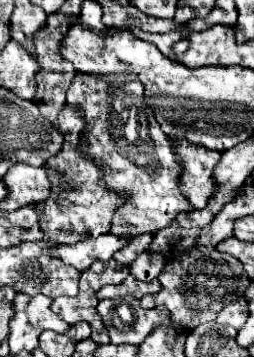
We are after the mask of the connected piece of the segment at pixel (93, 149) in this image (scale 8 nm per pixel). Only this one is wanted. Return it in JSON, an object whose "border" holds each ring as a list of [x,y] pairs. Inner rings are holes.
{"border":[[[77,74],[67,90],[67,102],[79,106],[87,118],[83,146],[103,166],[107,184],[127,192],[125,206],[113,216],[111,234],[119,238],[133,238],[147,232],[155,234],[157,230],[167,228],[177,214],[195,210],[179,188],[181,160],[171,150],[173,142],[159,130],[153,110],[145,104],[143,84],[135,74]]]}

